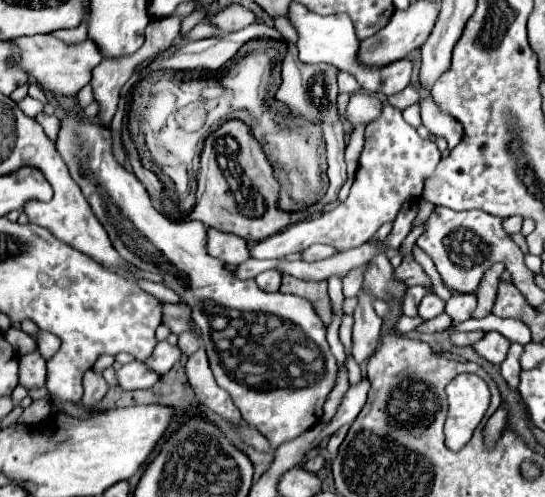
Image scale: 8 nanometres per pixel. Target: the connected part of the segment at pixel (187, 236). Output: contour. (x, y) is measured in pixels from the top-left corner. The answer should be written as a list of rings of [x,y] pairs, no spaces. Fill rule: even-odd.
[[[72,113],[62,121],[56,149],[94,215],[106,227],[120,257],[140,269],[162,275],[164,285],[176,291],[180,301],[192,309],[192,319],[202,329],[216,383],[230,393],[242,419],[254,425],[272,447],[280,447],[314,427],[322,417],[322,405],[334,387],[338,367],[326,343],[326,325],[310,301],[298,295],[266,293],[254,281],[238,279],[222,261],[210,257],[206,251],[208,227],[200,221],[174,221],[158,211],[136,175],[128,173],[112,157],[110,129],[94,121],[82,121]],[[210,305],[258,317],[256,321],[252,319],[254,333],[244,331],[246,339],[240,333],[230,343],[226,357],[212,341]],[[244,341],[254,343],[254,347],[244,347]]]

